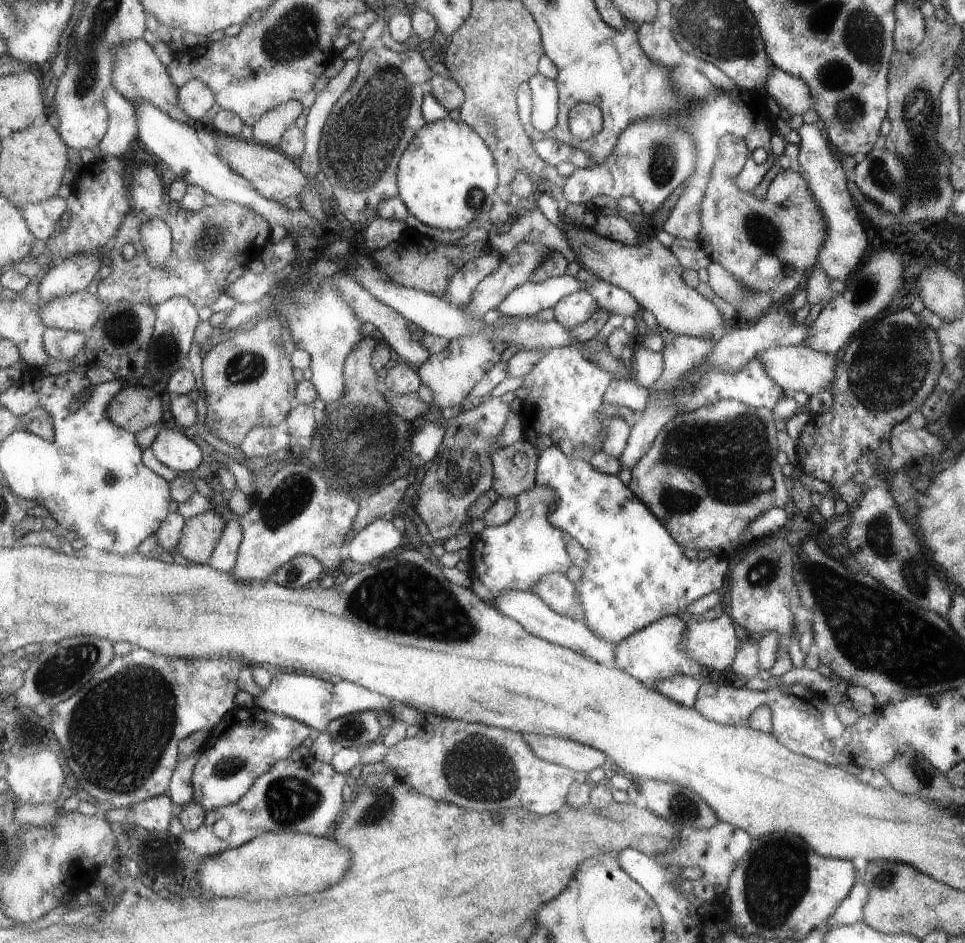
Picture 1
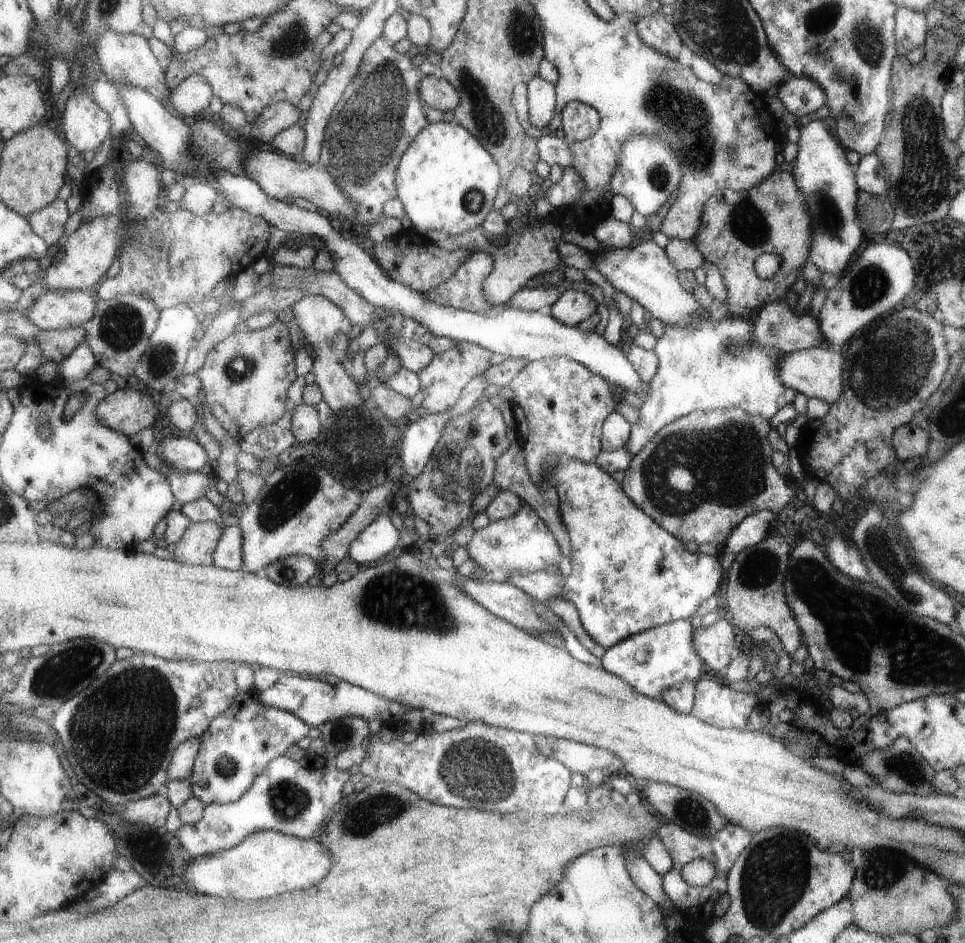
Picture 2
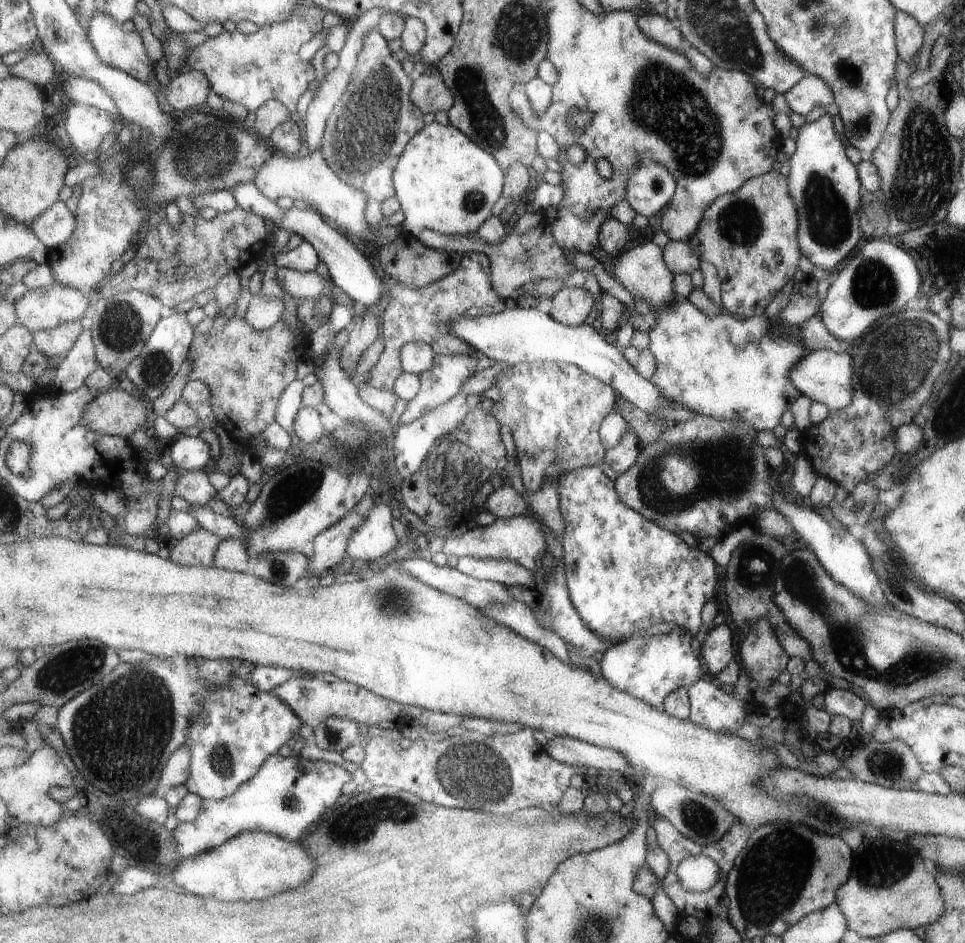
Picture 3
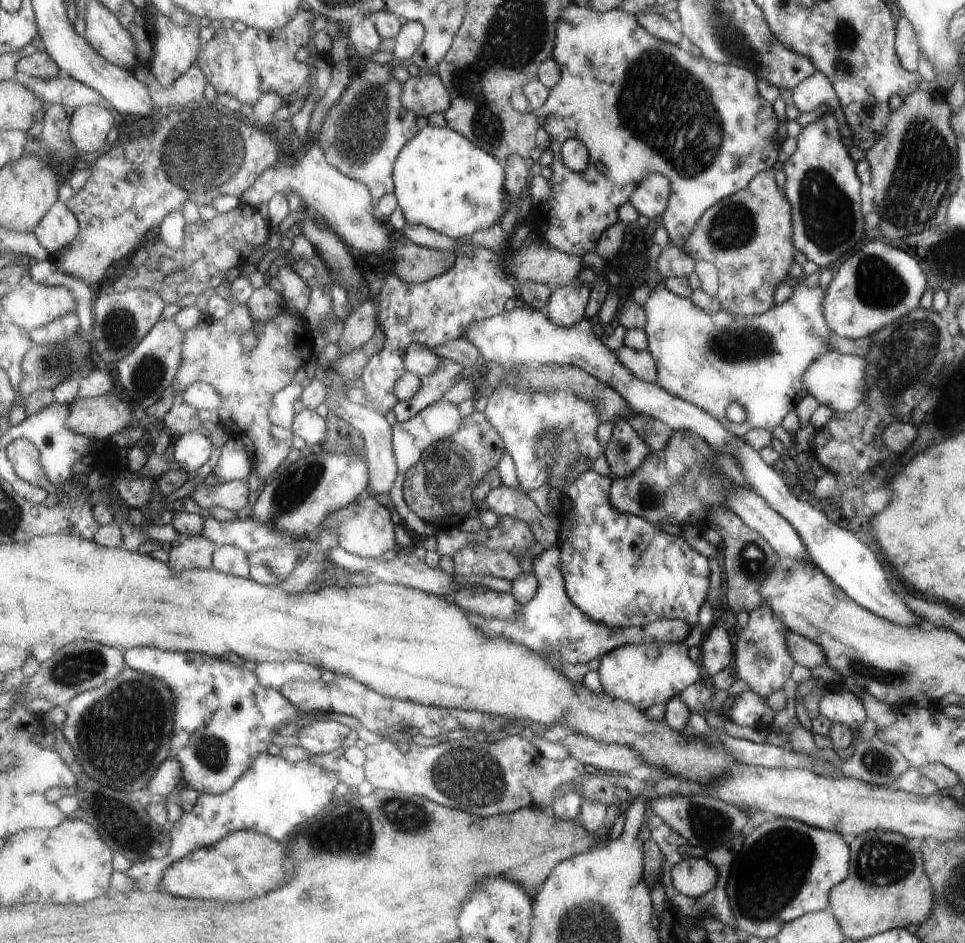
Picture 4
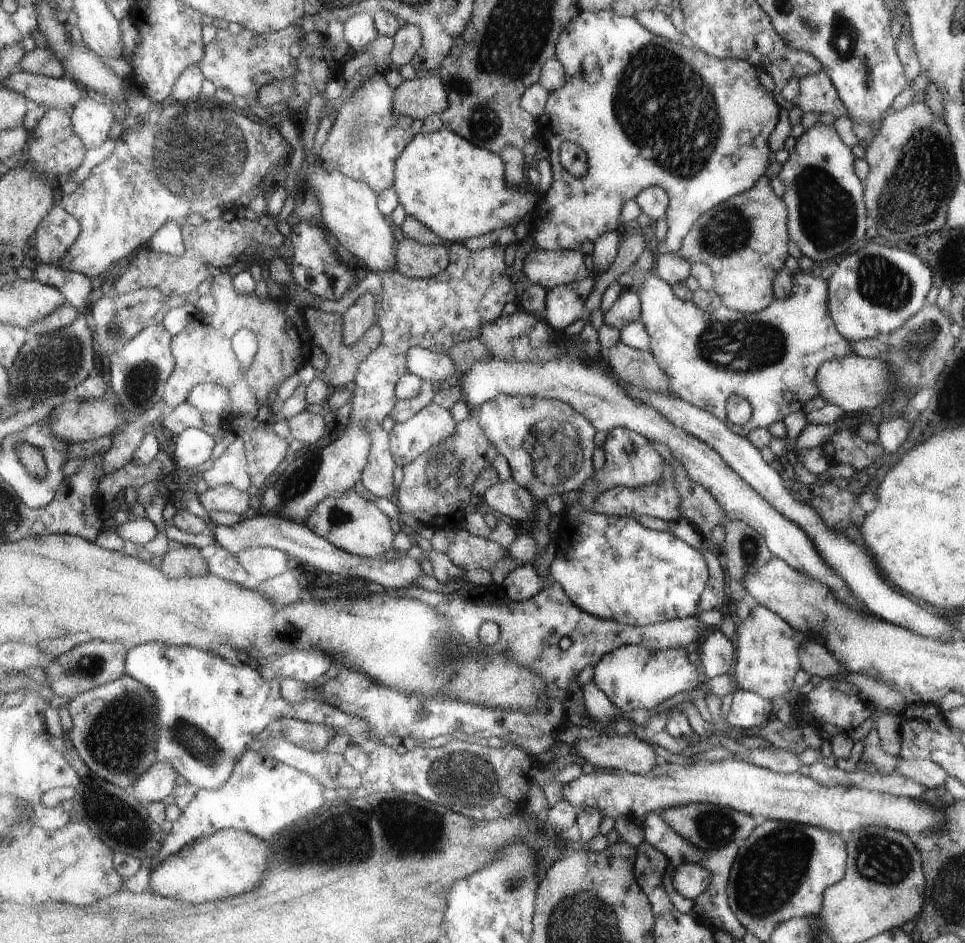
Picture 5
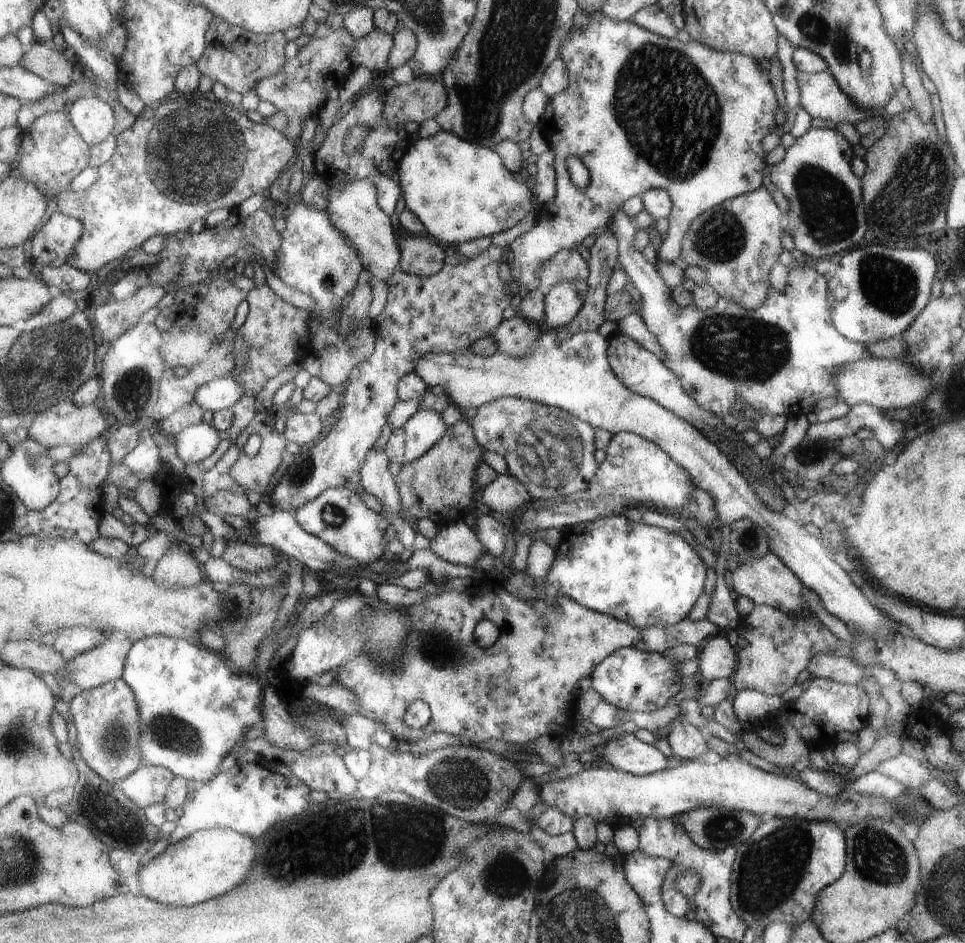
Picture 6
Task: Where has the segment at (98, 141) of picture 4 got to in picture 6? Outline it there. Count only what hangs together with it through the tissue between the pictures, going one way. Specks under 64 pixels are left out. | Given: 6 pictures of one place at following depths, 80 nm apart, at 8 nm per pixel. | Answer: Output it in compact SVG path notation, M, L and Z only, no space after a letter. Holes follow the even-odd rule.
M101 93L78 98L66 109L71 122L90 146L107 140L117 122L115 110Z

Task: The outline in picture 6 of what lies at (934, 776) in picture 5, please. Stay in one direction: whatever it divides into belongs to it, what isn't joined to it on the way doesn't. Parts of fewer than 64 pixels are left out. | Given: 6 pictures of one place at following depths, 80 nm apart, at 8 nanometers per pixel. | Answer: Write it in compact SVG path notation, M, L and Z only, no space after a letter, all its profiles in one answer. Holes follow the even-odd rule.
M900 752L893 758L878 762L873 771L893 780L898 780L907 789L916 790L919 785L923 785L934 778L931 775L931 767L933 766L919 762L919 759L915 760Z

